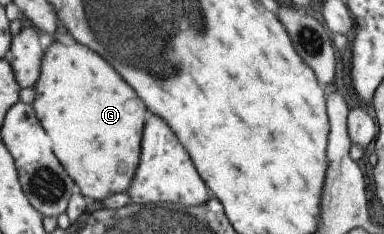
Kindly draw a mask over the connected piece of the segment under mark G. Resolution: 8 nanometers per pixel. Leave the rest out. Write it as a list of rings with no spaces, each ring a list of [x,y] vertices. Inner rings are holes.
[[[50,41],[46,43],[41,79],[35,92],[33,107],[37,116],[52,141],[57,158],[79,185],[82,195],[102,203],[110,195],[128,192],[144,154],[144,128],[151,112],[115,67],[83,43],[65,45],[61,41]]]

